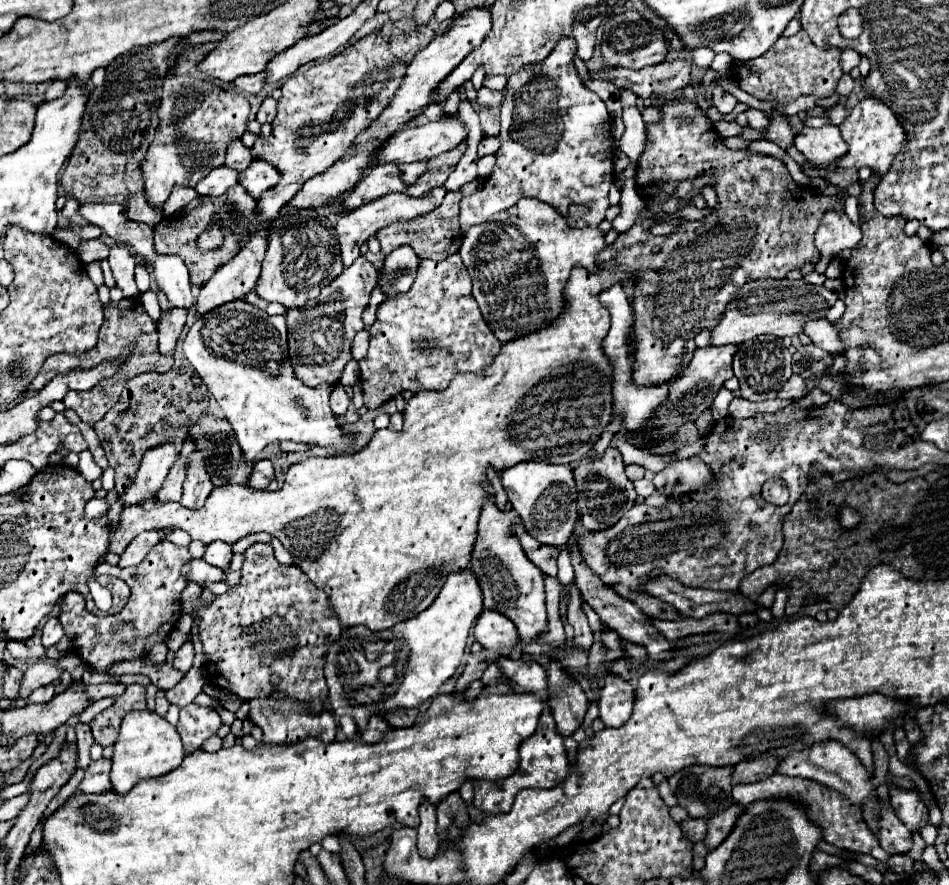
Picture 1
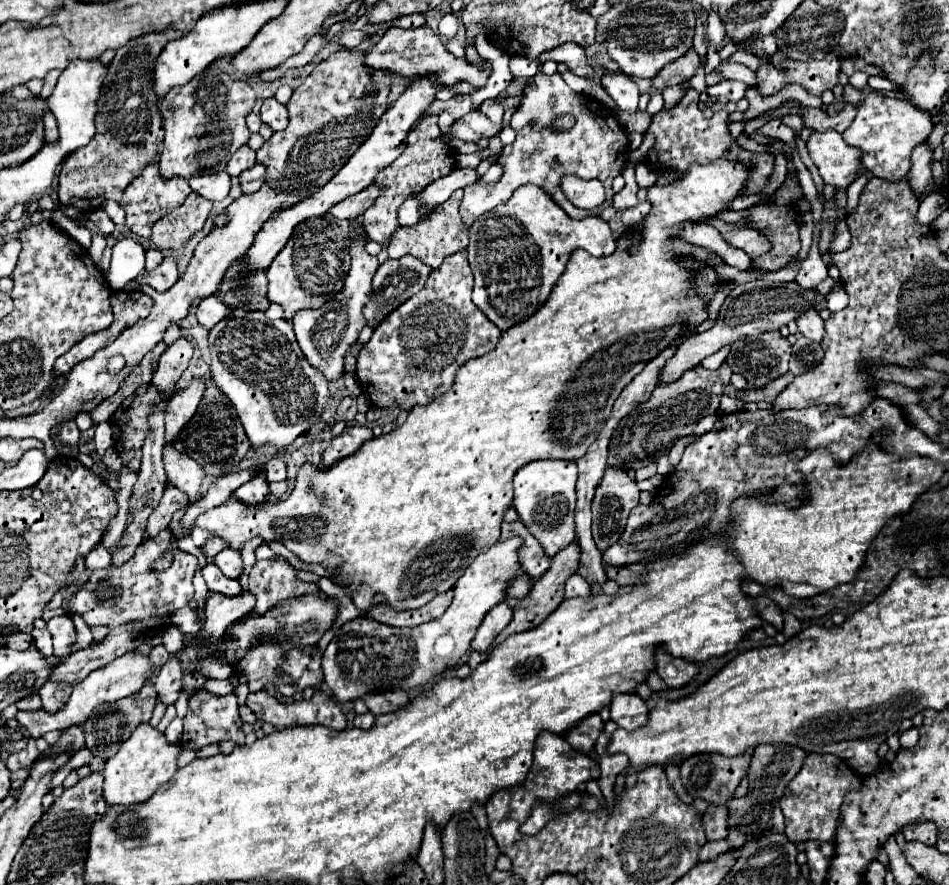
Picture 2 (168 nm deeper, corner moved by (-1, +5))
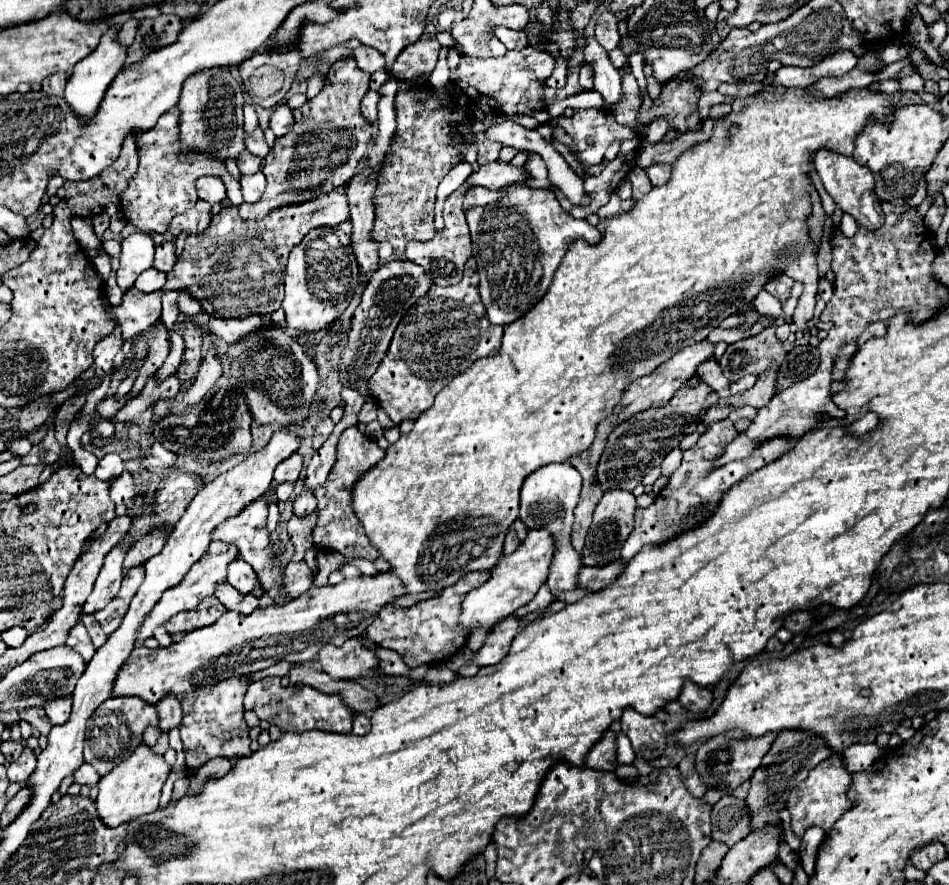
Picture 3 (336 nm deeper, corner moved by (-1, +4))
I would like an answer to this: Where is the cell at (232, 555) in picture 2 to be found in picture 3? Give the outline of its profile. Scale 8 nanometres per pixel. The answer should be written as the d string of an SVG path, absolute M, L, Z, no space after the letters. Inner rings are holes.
M237 558L233 560L233 564L229 564L227 582L241 594L251 594L257 588L257 574L253 572L253 568L249 568L249 564L245 564L245 560Z

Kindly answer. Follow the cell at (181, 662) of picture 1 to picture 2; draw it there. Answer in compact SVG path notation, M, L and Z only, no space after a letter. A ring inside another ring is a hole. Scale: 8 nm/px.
M173 657L163 665L159 675L155 677L155 689L159 693L159 701L163 701L165 705L177 701L177 695L181 691L181 673L183 673L181 659Z

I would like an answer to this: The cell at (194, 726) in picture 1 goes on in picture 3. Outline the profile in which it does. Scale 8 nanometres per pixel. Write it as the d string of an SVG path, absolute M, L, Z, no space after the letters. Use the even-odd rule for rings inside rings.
M237 676L225 680L221 684L213 684L209 688L199 688L197 692L185 694L181 700L183 708L183 724L181 724L181 740L187 758L187 768L197 770L211 758L243 758L249 756L249 726L243 720L243 696L247 692L247 684L251 684L249 676Z

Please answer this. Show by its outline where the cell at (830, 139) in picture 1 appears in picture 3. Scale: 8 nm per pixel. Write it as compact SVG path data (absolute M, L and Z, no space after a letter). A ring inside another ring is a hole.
M821 150L815 156L815 170L823 180L825 190L833 196L837 208L853 216L861 228L875 230L877 226L861 214L859 198L865 190L873 188L873 176L869 168L861 168L853 158Z

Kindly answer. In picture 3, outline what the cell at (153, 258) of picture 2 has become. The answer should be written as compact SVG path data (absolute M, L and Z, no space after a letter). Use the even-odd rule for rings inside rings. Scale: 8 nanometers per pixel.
M163 242L161 246L157 246L157 252L155 252L155 268L161 270L161 272L169 272L177 262L177 256L175 256L175 242Z

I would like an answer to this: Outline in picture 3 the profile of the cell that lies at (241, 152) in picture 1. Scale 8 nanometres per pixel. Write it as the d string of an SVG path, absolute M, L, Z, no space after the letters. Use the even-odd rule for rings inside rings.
M243 150L243 154L237 158L237 166L241 170L241 174L255 174L261 170L263 160L259 156L253 156L249 150Z

